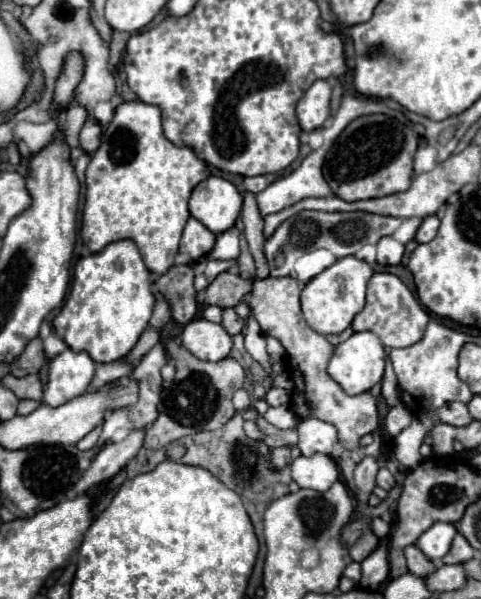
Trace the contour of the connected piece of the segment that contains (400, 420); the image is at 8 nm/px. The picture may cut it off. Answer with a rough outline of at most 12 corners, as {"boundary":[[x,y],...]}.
{"boundary":[[396,405],[386,415],[384,427],[390,437],[406,429],[414,413]]}

